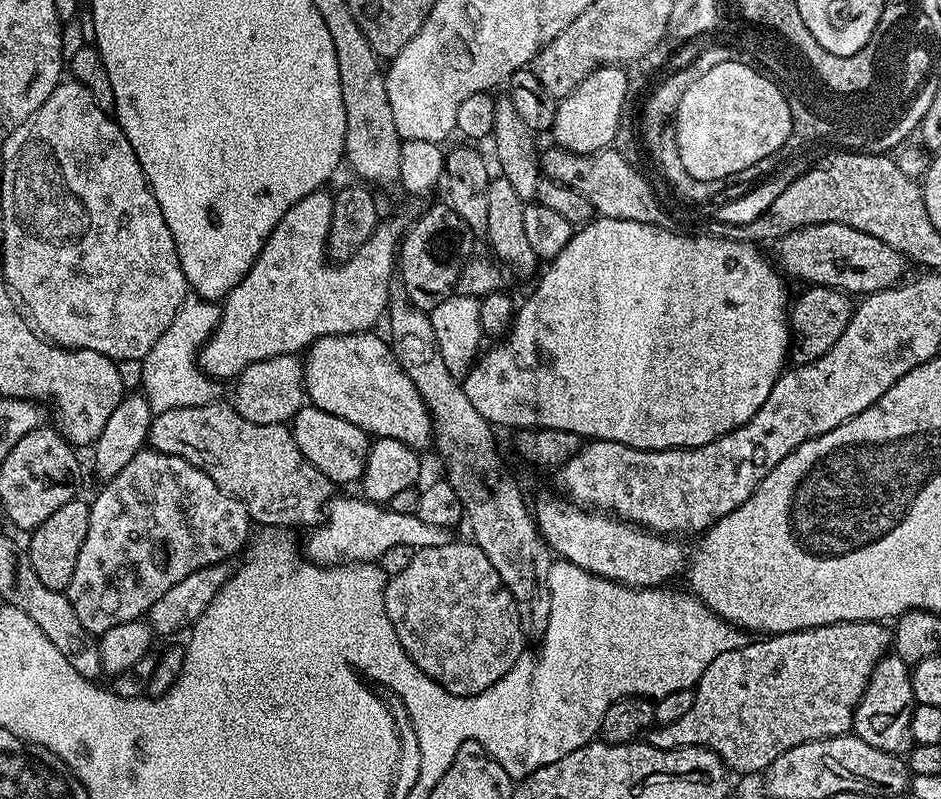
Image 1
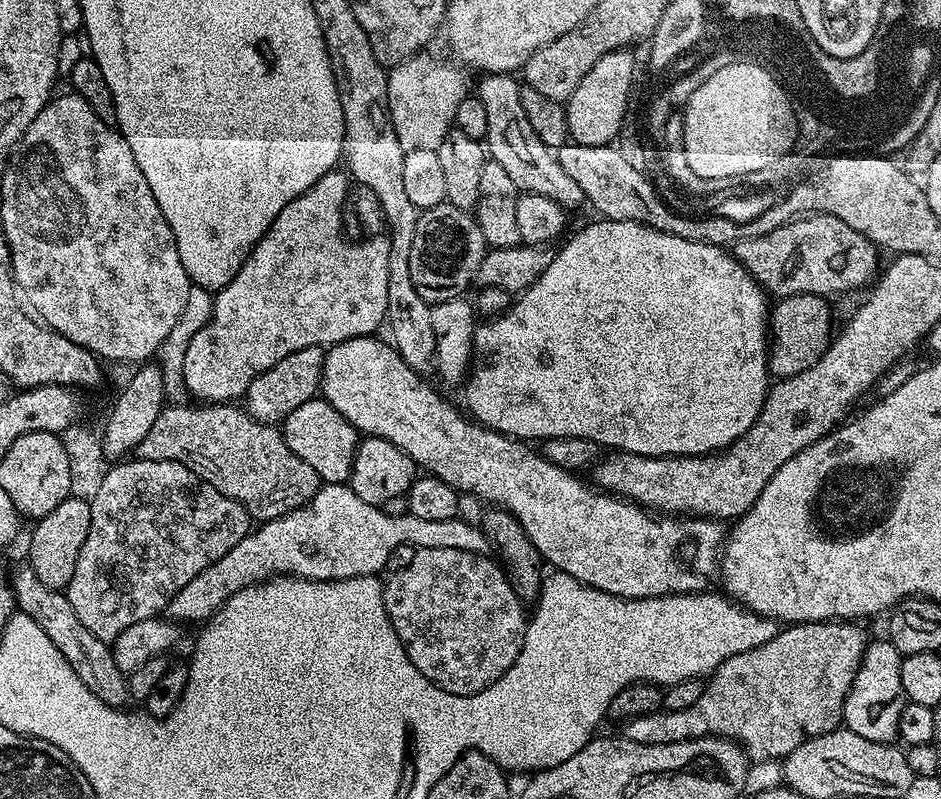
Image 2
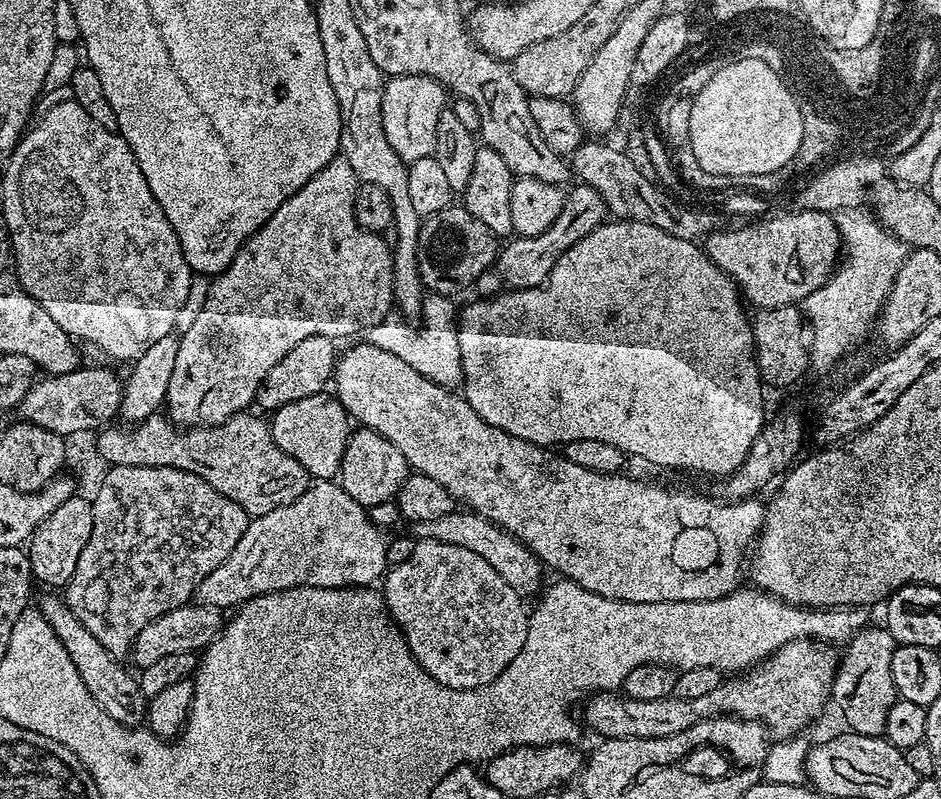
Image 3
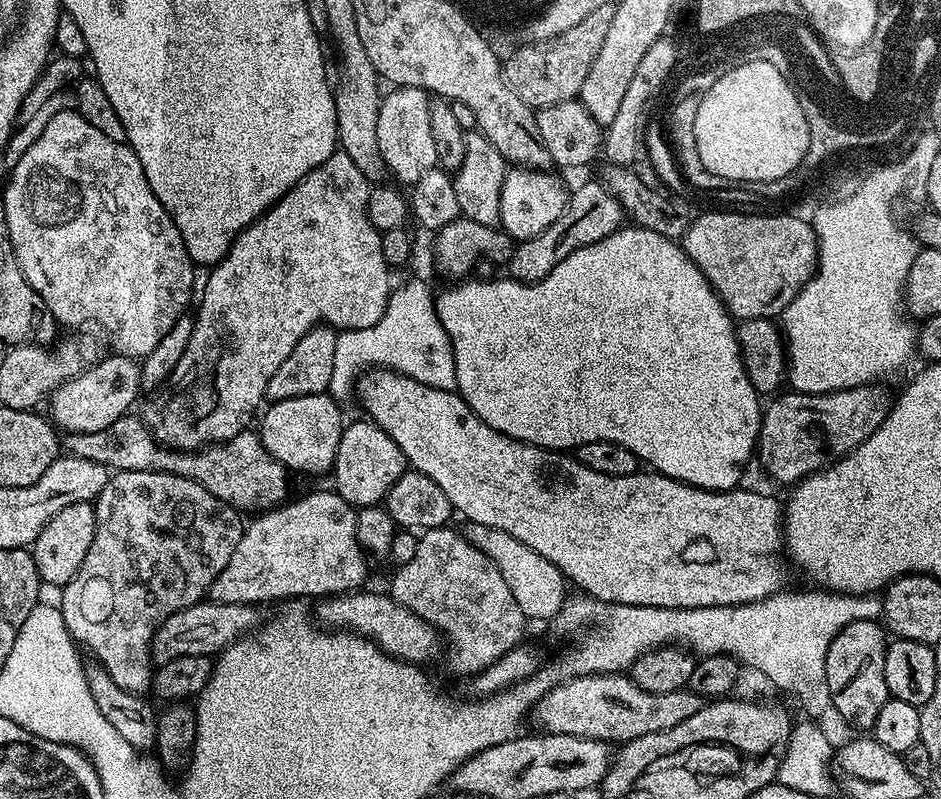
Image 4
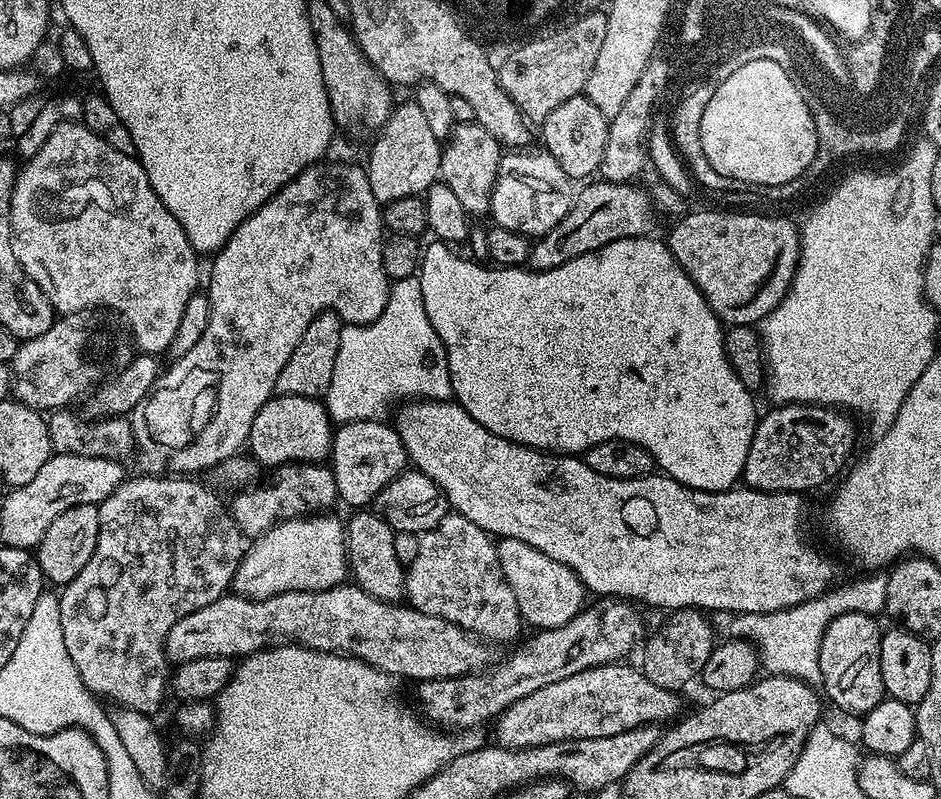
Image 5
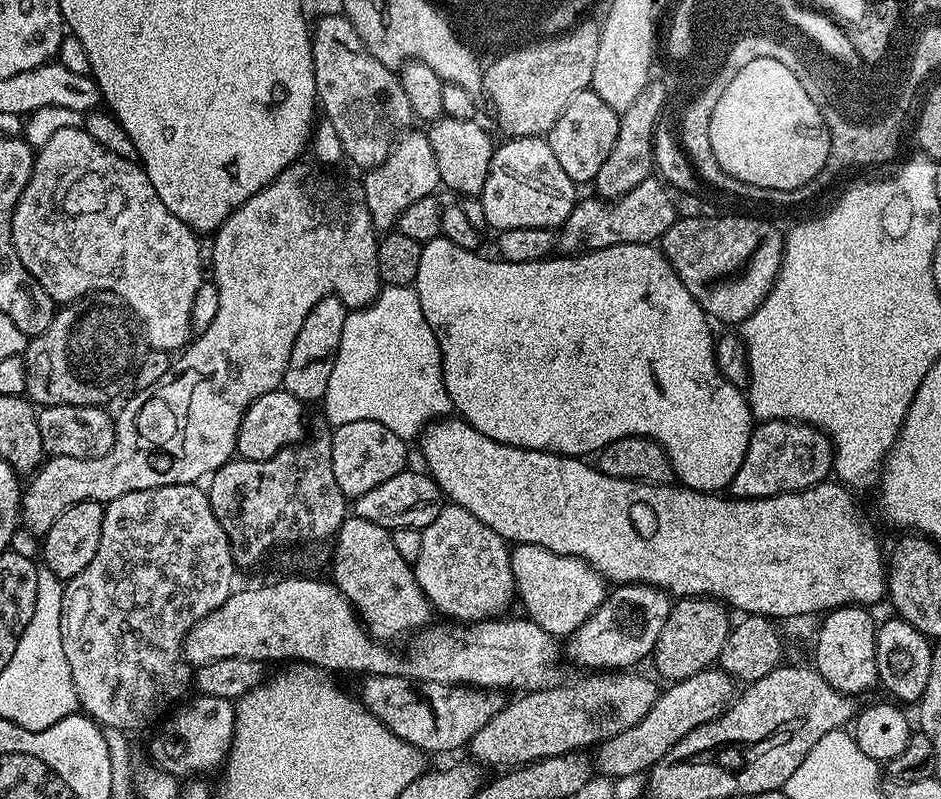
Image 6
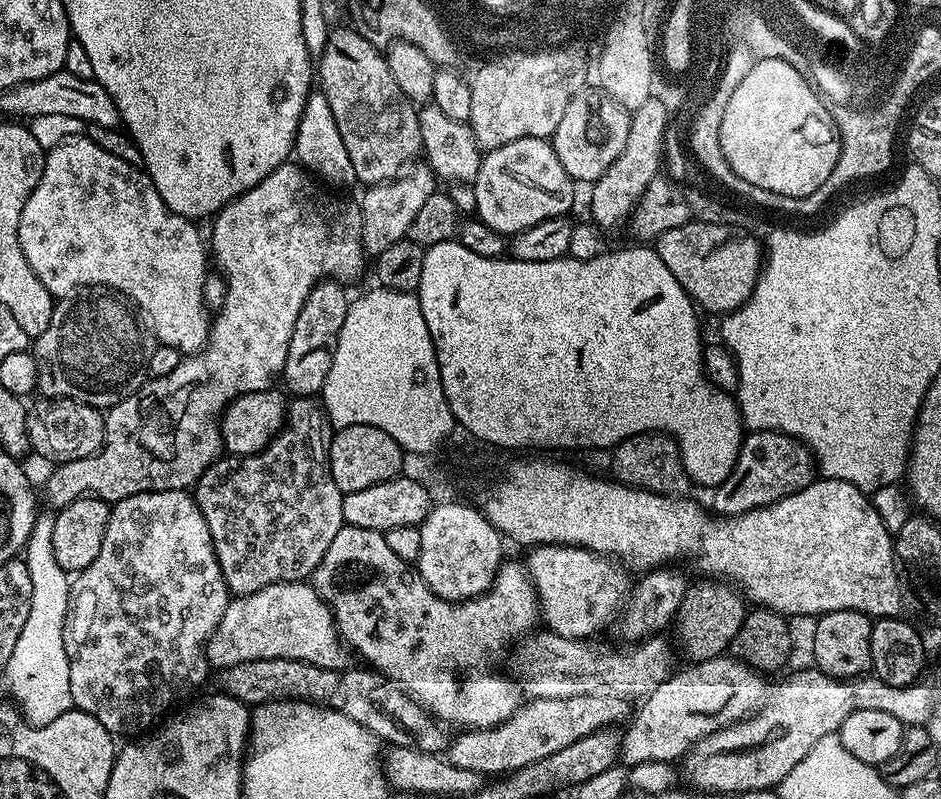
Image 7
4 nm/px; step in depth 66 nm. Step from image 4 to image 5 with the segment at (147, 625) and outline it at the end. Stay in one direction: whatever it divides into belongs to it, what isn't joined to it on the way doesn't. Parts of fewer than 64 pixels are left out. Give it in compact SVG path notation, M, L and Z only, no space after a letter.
M138 474L136 476L134 480L125 478L98 506L100 509L98 546L94 550L90 562L86 562L86 566L82 566L82 574L78 574L78 578L63 585L62 591L59 593L62 638L66 638L66 654L70 654L70 662L74 662L74 666L78 666L78 674L93 696L112 706L156 714L160 703L164 700L164 695L167 697L170 692L170 661L164 652L164 643L166 636L170 634L170 628L174 626L174 622L178 622L178 618L186 618L186 614L194 614L194 610L202 610L202 606L210 606L210 602L214 602L231 589L232 579L246 551L246 540L240 527L232 520L232 513L226 507L225 501L223 504L207 483L205 483L206 485L199 484L196 481L199 479L181 478L176 474L163 476Z

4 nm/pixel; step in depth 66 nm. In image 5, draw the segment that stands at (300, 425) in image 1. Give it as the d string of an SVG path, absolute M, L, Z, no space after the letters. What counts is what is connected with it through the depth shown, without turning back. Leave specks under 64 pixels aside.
M276 394L258 410L250 426L246 448L251 458L268 470L297 462L318 464L331 457L333 431L334 421L319 399Z

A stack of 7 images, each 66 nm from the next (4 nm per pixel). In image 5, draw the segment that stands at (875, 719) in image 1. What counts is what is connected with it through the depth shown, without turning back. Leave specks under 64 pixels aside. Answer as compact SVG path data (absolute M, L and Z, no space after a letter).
M851 612L834 618L834 622L826 626L826 634L822 634L818 662L822 670L823 695L827 699L829 696L842 711L853 712L856 718L874 710L874 706L886 696L880 661L880 622L877 617Z

